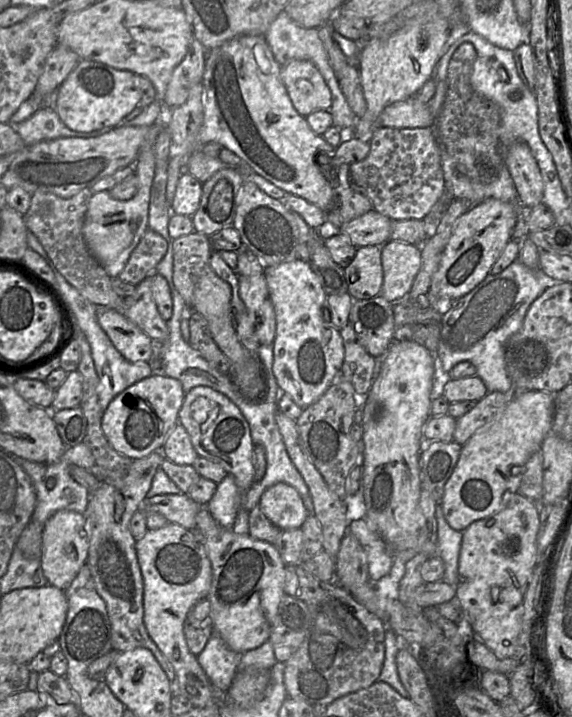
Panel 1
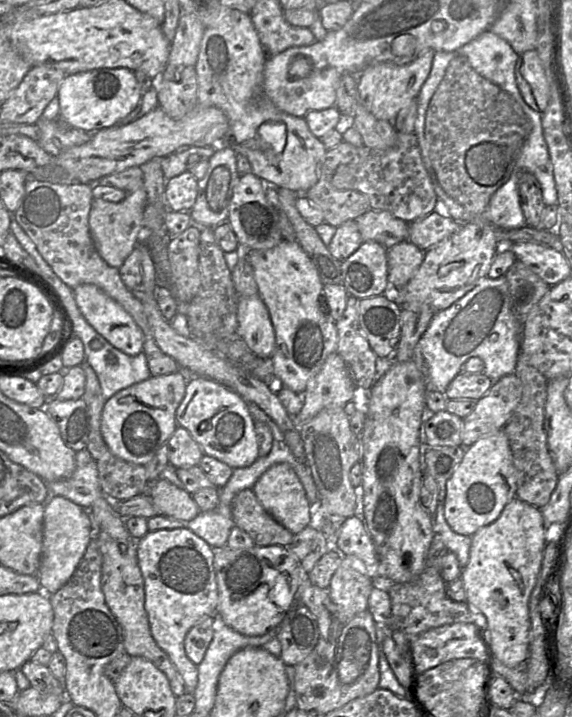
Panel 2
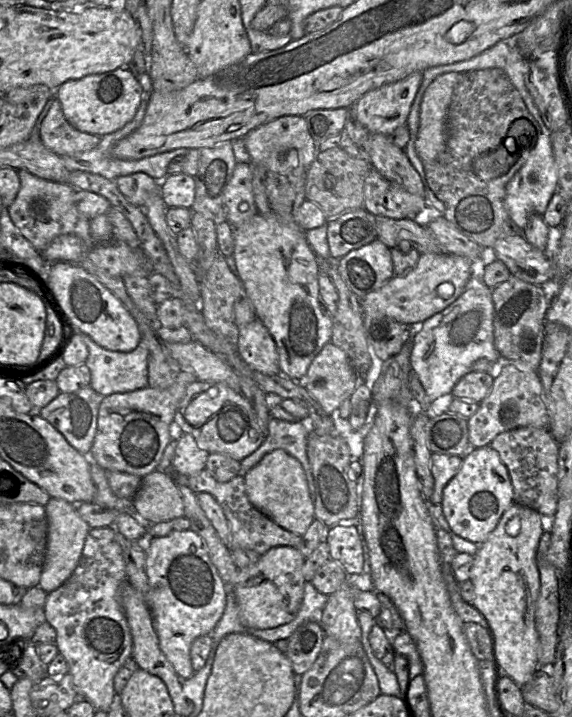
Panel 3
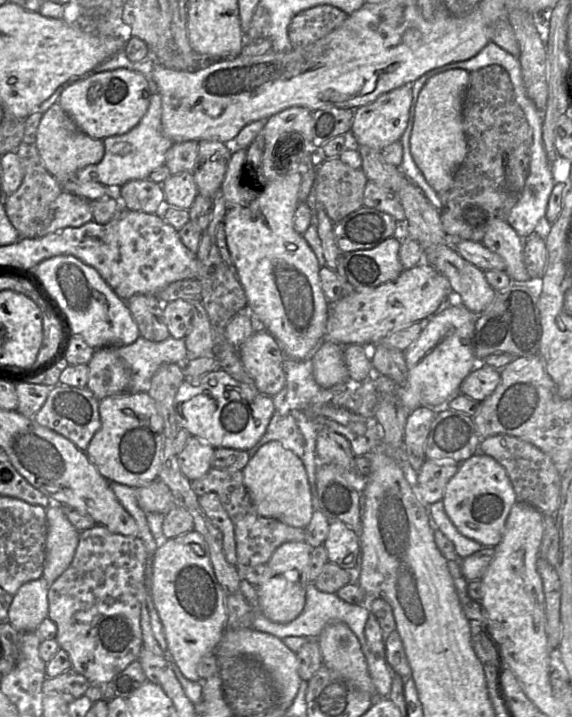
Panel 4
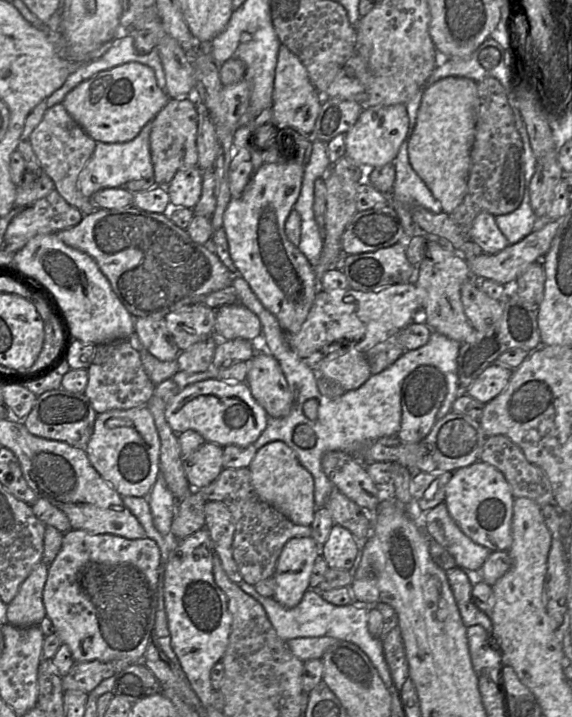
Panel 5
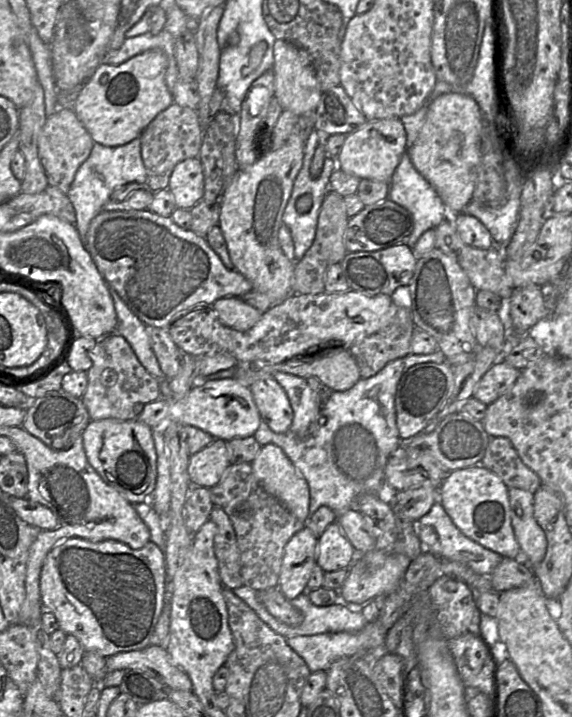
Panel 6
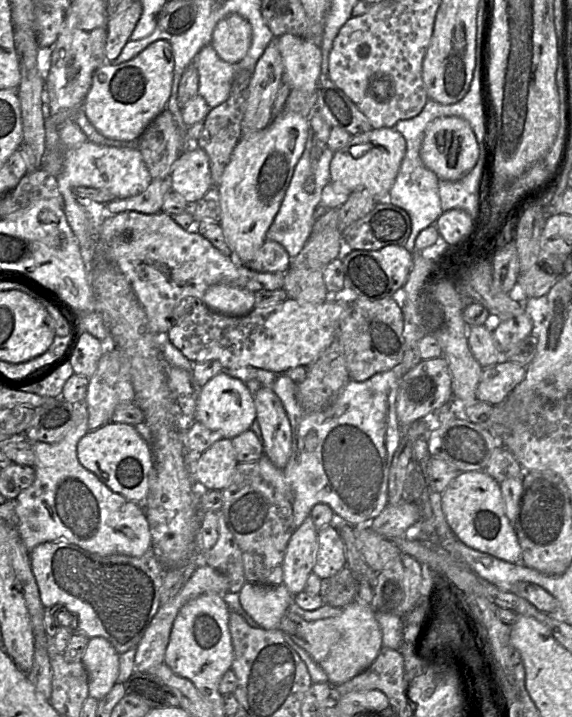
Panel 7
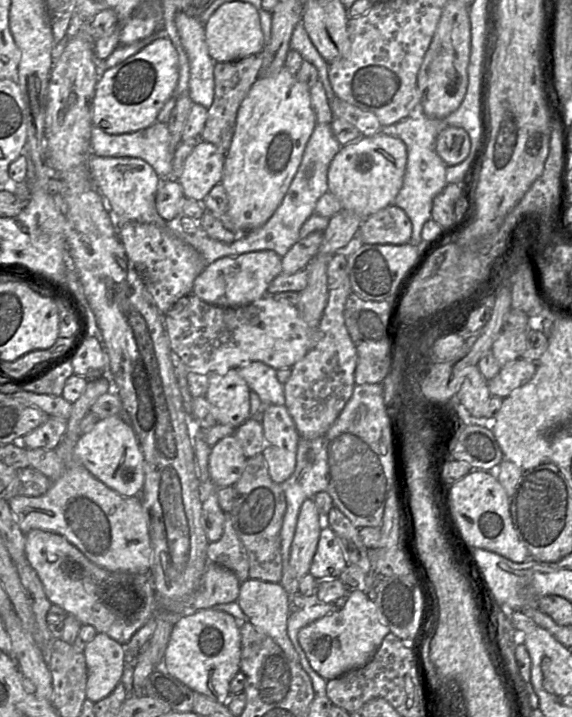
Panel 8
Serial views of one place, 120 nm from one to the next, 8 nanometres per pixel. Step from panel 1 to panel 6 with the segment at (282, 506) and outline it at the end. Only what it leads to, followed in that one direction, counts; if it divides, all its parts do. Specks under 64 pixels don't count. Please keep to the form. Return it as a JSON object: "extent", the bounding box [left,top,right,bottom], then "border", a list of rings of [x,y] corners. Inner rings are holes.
{"extent":[251,444,310,521],"border":[[[274,444],[263,445],[251,465],[261,487],[299,520],[307,521],[310,502],[307,481],[283,450]]]}

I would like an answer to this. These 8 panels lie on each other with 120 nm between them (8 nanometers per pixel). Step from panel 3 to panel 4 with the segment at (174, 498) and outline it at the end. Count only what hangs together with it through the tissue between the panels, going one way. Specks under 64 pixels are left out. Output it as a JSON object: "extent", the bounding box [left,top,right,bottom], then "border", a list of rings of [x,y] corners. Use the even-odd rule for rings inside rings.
{"extent":[137,479,175,513],"border":[[[156,479],[137,489],[139,507],[146,513],[168,513],[175,507],[175,500],[169,487]]]}

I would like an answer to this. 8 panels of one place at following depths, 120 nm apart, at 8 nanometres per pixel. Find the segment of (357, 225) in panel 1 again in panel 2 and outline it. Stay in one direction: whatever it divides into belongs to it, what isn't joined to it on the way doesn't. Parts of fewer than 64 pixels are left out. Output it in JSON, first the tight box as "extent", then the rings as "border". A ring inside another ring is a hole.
{"extent":[354,209,409,249],"border":[[[370,209],[354,220],[364,242],[375,241],[388,249],[408,240],[409,223],[395,217],[389,211]]]}

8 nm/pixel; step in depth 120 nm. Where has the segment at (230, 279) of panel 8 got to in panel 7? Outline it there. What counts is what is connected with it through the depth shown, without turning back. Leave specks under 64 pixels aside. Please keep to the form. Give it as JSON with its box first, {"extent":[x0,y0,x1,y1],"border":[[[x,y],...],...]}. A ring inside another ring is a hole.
{"extent":[202,240,291,316],"border":[[[265,240],[252,261],[246,265],[257,272],[286,273],[291,265],[286,249],[278,242]],[[214,284],[207,289],[202,302],[219,313],[244,316],[255,308],[255,293],[226,284]]]}

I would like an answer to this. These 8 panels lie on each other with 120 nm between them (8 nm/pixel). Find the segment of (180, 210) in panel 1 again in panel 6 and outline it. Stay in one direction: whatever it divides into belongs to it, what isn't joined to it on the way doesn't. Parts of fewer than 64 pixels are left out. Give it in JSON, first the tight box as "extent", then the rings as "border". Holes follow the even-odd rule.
{"extent":[168,157,204,210],"border":[[[199,157],[179,162],[170,176],[168,188],[177,208],[190,210],[204,196],[204,174]]]}

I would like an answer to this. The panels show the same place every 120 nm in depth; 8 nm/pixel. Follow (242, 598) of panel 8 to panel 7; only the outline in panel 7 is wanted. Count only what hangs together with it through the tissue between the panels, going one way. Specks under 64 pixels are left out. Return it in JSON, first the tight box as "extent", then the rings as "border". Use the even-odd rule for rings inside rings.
{"extent":[239,582,293,630],"border":[[[246,582],[239,592],[239,601],[244,611],[260,628],[266,630],[278,629],[293,597],[283,584],[263,586]]]}

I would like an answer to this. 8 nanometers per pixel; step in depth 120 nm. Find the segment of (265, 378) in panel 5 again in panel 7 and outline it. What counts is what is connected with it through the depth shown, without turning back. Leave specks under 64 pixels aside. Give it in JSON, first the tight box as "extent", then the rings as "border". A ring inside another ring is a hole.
{"extent":[254,386,292,469],"border":[[[261,386],[254,395],[256,420],[261,429],[263,454],[279,469],[284,469],[291,455],[292,431],[284,406],[272,388]]]}

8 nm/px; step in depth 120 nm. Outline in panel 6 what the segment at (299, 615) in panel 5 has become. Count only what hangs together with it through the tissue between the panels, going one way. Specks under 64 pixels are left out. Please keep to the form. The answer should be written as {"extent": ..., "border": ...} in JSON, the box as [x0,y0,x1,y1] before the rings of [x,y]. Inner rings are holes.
{"extent":[233,585,367,639],"border":[[[243,585],[233,590],[234,594],[242,599],[251,609],[253,609],[264,623],[286,639],[295,636],[309,636],[327,632],[357,632],[366,625],[367,621],[361,612],[352,612],[343,604],[335,603],[325,607],[314,605],[307,596],[310,591],[312,590],[305,587],[303,593],[292,600],[289,600],[290,603],[303,615],[303,621],[300,625],[289,626],[278,621],[268,612],[264,604],[260,601],[258,593],[254,589]]]}

